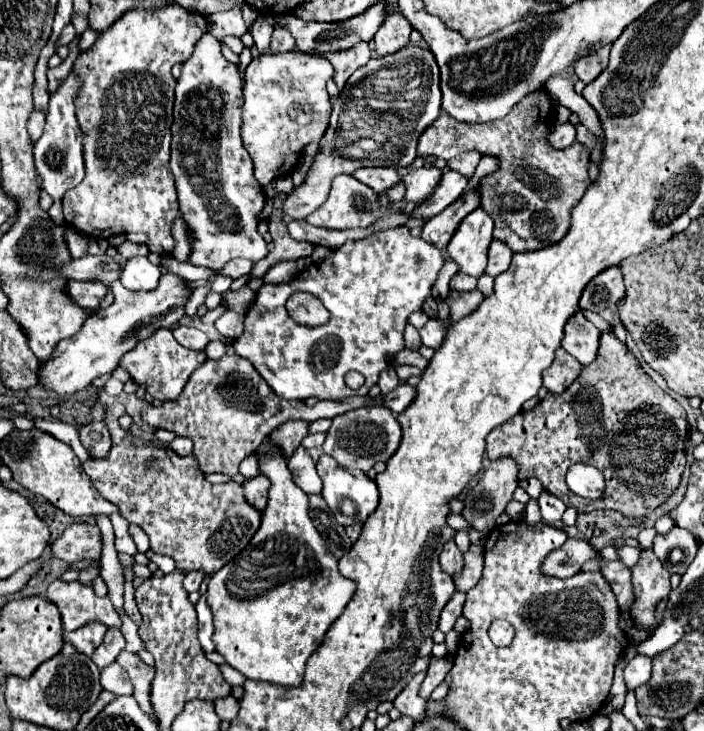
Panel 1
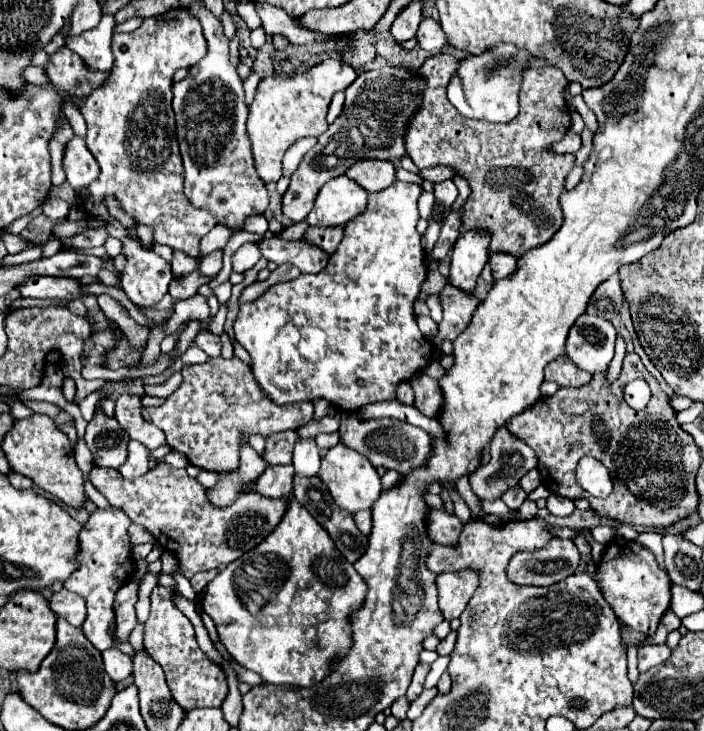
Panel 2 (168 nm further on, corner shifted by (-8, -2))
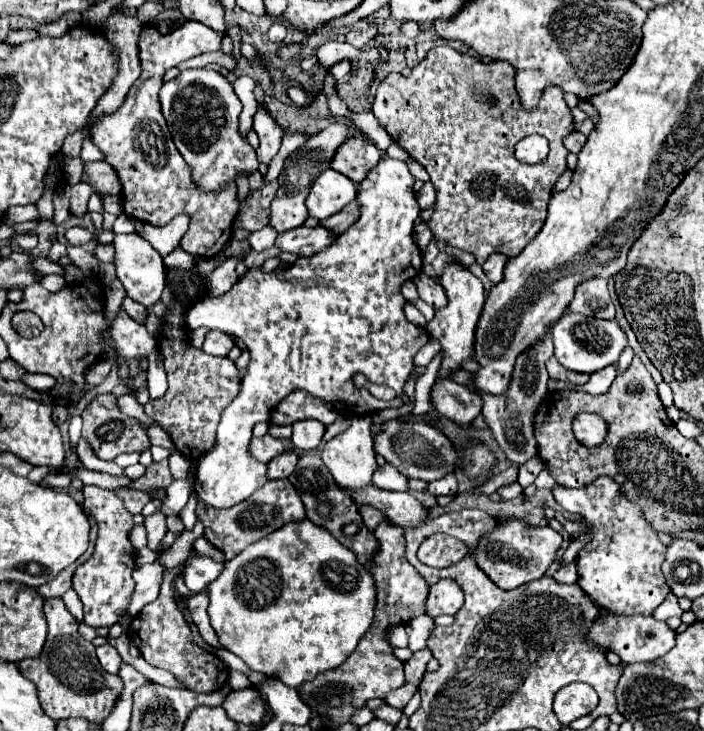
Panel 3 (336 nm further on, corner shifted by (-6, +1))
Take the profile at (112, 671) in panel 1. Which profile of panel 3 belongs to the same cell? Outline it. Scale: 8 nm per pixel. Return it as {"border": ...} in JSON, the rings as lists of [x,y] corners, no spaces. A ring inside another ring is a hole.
{"border":[[[103,644],[103,646],[97,646],[97,658],[99,658],[99,664],[107,670],[107,672],[111,672],[111,674],[117,674],[119,672],[119,666],[121,666],[121,656],[119,656],[119,652],[113,648],[113,646],[109,646],[109,644]]]}

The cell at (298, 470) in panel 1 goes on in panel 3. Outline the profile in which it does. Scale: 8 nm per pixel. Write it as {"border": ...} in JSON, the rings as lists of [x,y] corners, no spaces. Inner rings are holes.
{"border":[[[299,420],[293,424],[293,444],[299,450],[315,450],[317,444],[323,440],[325,426],[317,420]]]}

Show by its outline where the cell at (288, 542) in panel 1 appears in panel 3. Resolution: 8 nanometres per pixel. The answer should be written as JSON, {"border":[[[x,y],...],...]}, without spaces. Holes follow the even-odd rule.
{"border":[[[303,520],[301,524],[289,524],[289,526],[285,524],[285,528],[279,528],[277,532],[271,532],[269,536],[261,538],[259,542],[247,546],[233,560],[225,562],[225,570],[209,584],[207,592],[209,592],[207,614],[211,618],[211,626],[215,628],[215,632],[219,636],[219,642],[227,650],[237,654],[251,670],[275,676],[277,680],[281,680],[285,686],[291,686],[291,688],[299,688],[303,682],[313,680],[317,674],[341,666],[345,662],[345,658],[355,650],[361,636],[371,626],[373,608],[375,608],[375,580],[373,580],[373,574],[357,560],[357,556],[353,556],[353,552],[349,552],[349,548],[345,548],[343,544],[337,544],[337,540],[333,540],[333,536],[329,536],[329,532],[325,532],[325,528],[317,528],[317,524],[309,524],[309,520]]]}

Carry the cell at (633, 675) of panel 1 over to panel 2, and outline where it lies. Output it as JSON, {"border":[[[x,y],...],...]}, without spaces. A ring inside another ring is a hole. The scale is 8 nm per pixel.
{"border":[[[647,645],[639,649],[639,671],[647,671],[663,661],[667,661],[671,655],[671,649],[667,645]]]}

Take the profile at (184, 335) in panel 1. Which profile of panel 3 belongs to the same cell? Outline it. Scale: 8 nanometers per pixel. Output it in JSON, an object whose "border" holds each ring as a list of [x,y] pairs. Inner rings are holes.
{"border":[[[209,330],[203,342],[203,350],[213,356],[227,356],[233,348],[233,338],[221,330]]]}

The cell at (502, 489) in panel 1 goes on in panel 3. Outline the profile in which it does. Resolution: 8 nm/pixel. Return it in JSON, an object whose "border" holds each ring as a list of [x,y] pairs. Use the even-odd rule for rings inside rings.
{"border":[[[545,332],[545,336],[529,346],[525,352],[521,352],[515,360],[513,376],[509,390],[503,394],[489,394],[481,392],[483,396],[483,416],[493,430],[493,436],[499,444],[499,448],[507,454],[511,462],[525,464],[529,458],[537,456],[537,442],[533,436],[533,416],[537,414],[537,408],[547,394],[547,380],[549,374],[545,370],[545,362],[553,356],[553,342],[551,342],[551,332]]]}

